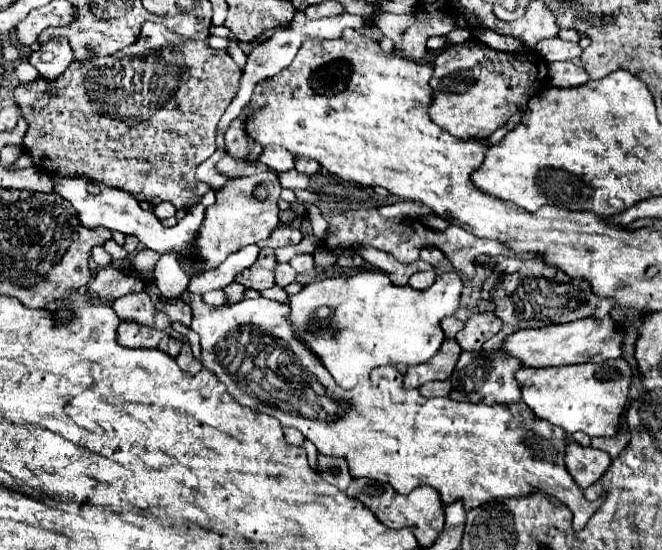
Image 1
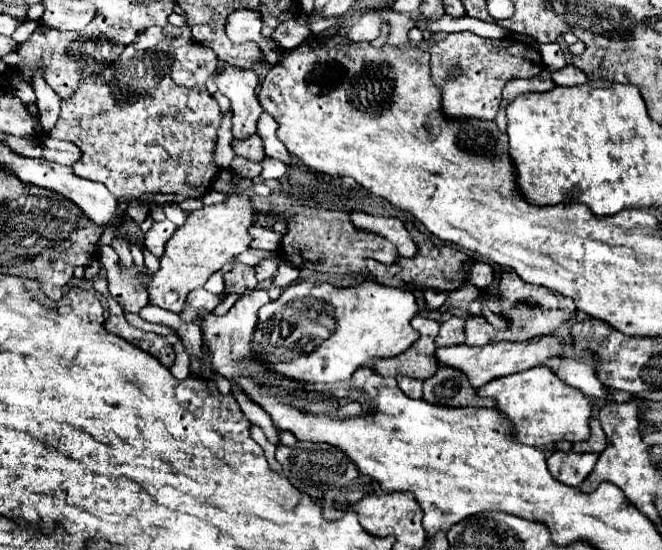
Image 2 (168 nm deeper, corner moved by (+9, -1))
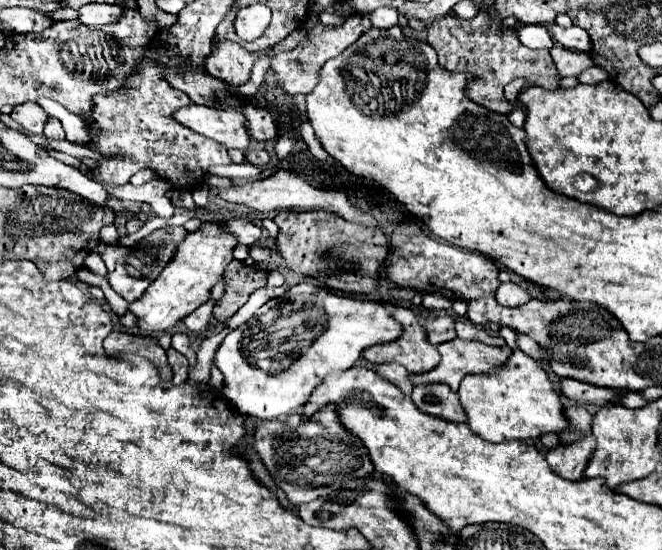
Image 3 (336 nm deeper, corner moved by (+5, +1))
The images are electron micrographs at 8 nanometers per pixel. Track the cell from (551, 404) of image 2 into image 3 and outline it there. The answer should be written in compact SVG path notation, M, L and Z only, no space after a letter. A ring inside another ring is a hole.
M518 349L504 371L492 375L468 375L462 379L458 395L468 415L470 429L490 443L510 439L534 441L546 433L562 433L570 425L564 415L560 393L552 387L548 373Z

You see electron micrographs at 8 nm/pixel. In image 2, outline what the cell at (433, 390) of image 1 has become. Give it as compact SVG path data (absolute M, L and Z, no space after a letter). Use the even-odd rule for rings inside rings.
M396 377L398 387L412 399L420 399L422 397L422 381L418 379L410 379L410 377Z

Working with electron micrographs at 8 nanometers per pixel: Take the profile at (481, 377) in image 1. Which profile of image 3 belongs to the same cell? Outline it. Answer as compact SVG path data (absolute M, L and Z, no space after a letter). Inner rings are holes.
M428 383L422 387L414 387L412 401L424 413L430 413L454 423L466 421L466 411L462 411L458 393L450 391L450 387L446 387L444 383Z

